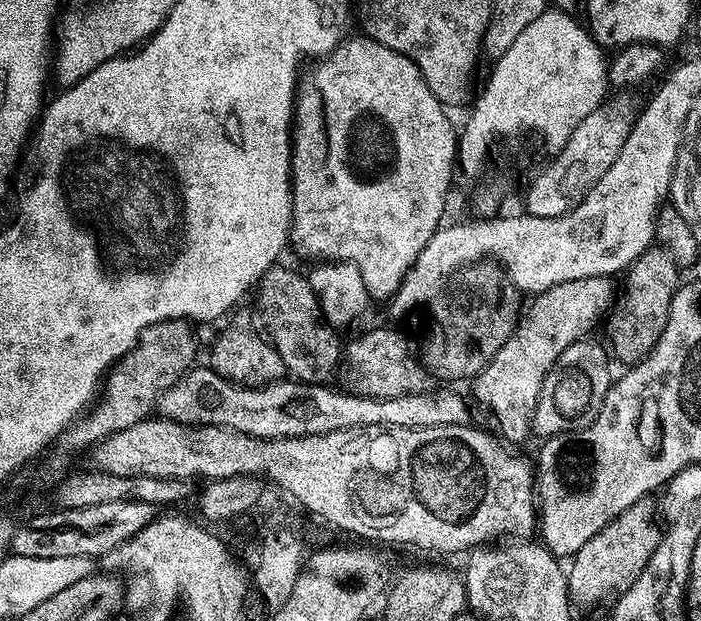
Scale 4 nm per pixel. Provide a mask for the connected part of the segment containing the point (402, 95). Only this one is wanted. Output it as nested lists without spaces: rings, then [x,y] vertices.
[[[357,34],[340,41],[335,50],[317,59],[311,65],[314,74],[299,73],[296,85],[296,106],[292,126],[292,231],[290,244],[300,256],[309,256],[312,262],[348,261],[361,272],[369,297],[373,301],[387,301],[398,290],[401,278],[408,273],[414,258],[422,252],[422,246],[441,227],[444,216],[444,203],[448,200],[448,183],[452,180],[452,168],[458,164],[458,132],[448,121],[445,105],[432,93],[430,86],[422,78],[418,66],[410,58],[382,46],[382,42]]]

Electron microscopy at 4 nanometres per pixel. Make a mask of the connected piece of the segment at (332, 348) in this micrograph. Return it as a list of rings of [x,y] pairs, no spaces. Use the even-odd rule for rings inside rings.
[[[273,266],[271,270],[264,273],[264,277],[259,282],[258,291],[255,293],[255,296],[257,295],[256,304],[260,307],[259,323],[268,339],[271,340],[272,347],[278,350],[285,369],[295,379],[305,384],[323,384],[329,379],[327,376],[335,370],[336,359],[338,361],[341,359],[342,341],[340,342],[336,337],[339,336],[337,329],[329,325],[321,315],[319,298],[311,288],[311,282],[309,282],[307,275],[301,274],[299,276],[298,273],[291,272],[288,268],[280,267]]]

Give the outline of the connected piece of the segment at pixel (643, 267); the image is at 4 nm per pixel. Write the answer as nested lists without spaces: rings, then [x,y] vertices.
[[[659,246],[648,248],[623,273],[624,289],[619,289],[614,303],[606,317],[608,324],[607,347],[611,355],[625,360],[631,366],[644,359],[651,348],[656,347],[658,338],[666,326],[670,302],[682,283],[681,269],[676,259]]]

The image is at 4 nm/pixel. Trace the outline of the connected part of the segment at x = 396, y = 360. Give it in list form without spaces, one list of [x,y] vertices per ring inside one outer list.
[[[374,328],[354,339],[344,348],[344,362],[349,370],[349,384],[359,395],[369,399],[392,399],[398,396],[408,396],[414,393],[427,392],[433,389],[434,380],[431,373],[424,367],[413,350],[408,347],[405,336],[392,328]]]

